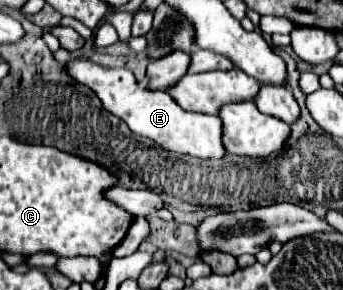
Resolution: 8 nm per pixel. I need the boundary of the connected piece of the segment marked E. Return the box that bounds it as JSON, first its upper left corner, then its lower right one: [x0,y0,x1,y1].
[66,55,224,159]

